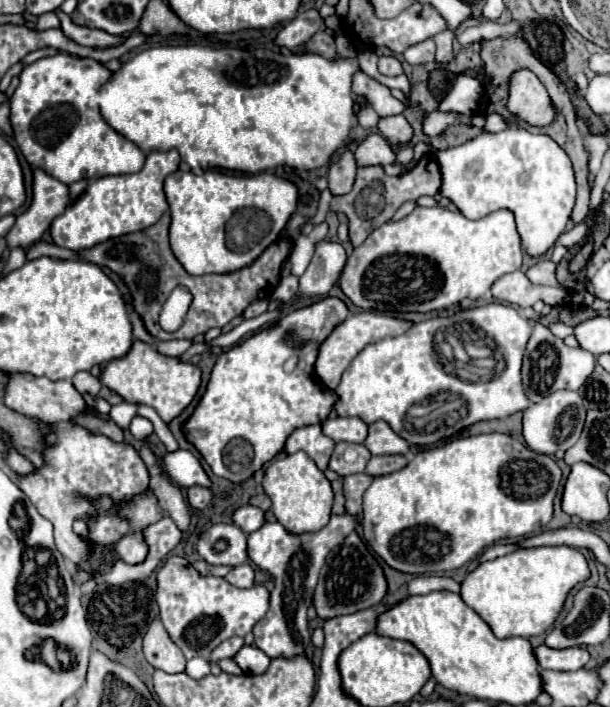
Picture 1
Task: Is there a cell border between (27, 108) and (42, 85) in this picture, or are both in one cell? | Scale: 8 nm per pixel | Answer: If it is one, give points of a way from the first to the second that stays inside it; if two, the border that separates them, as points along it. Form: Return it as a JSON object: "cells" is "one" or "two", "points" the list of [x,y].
{"cells":"one","points":[[36,99]]}

